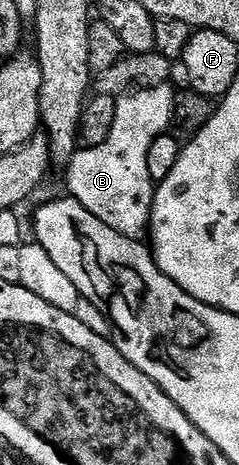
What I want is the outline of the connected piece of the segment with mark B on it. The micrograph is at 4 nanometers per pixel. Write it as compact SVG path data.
M167 84L147 90L134 90L119 97L116 124L112 124L108 140L96 148L75 150L74 159L64 170L66 186L70 189L67 190L69 197L84 204L92 216L104 220L104 224L108 224L108 228L117 234L135 240L147 233L150 224L156 183L148 172L148 148L152 148L152 140L170 129L176 93L175 87L172 87Z

